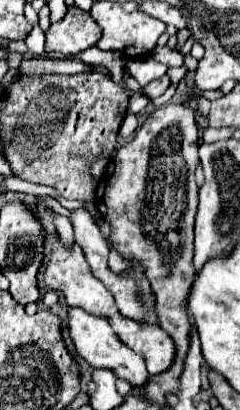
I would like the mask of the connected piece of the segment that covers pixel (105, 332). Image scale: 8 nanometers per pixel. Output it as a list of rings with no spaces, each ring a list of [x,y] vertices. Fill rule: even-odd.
[[[69,308],[67,310],[67,328],[69,328],[69,336],[75,344],[75,350],[79,352],[79,356],[83,356],[91,366],[99,368],[111,368],[117,372],[117,378],[127,380],[131,386],[141,386],[141,382],[145,382],[149,378],[147,368],[143,366],[143,360],[129,350],[127,346],[123,346],[123,342],[119,342],[117,334],[111,330],[107,318],[99,318],[99,316],[91,316],[85,310],[79,308]]]

